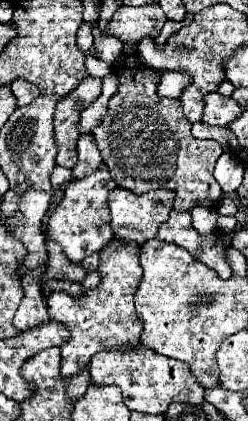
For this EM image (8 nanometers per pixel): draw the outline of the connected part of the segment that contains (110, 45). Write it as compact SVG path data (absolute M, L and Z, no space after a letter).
M98 22L92 24L92 34L94 34L94 50L96 50L96 58L104 60L108 64L116 64L122 58L124 52L124 44L118 38L106 36L102 34Z

